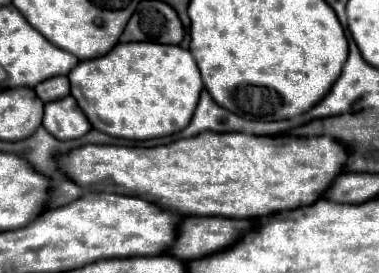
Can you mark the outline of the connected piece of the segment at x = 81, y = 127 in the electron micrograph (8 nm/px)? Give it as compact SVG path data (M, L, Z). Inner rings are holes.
M67 96L45 104L43 128L57 140L75 140L91 130L85 114L79 110L75 98Z

